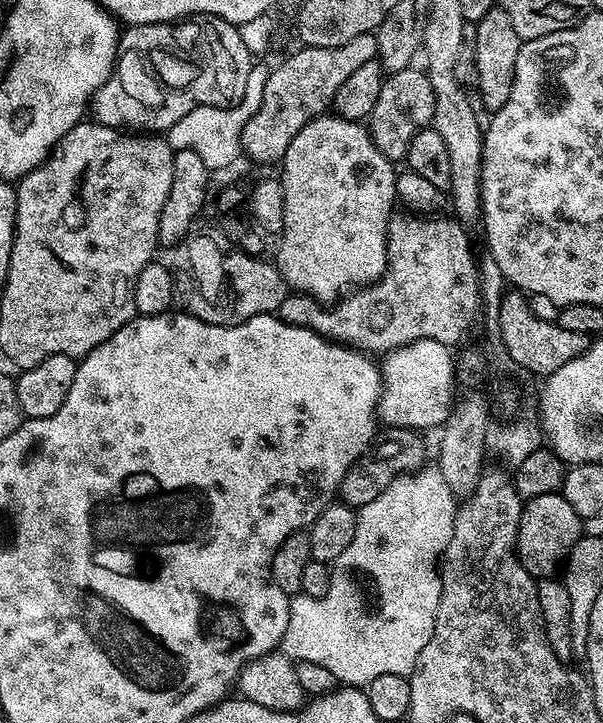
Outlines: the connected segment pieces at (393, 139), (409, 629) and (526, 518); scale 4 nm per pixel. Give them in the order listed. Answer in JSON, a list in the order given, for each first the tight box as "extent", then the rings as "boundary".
[{"extent":[366,66,434,162],"boundary":[[[416,66],[385,75],[378,93],[378,102],[366,119],[366,127],[374,146],[393,162],[403,161],[408,154],[408,143],[432,123],[434,114],[434,86],[430,86],[427,71],[420,72]]]},{"extent":[279,466,458,686],"boundary":[[[425,466],[417,468],[415,472],[407,472],[404,476],[396,476],[390,486],[374,502],[362,506],[356,513],[356,529],[354,538],[350,538],[350,546],[338,554],[338,558],[331,565],[332,577],[328,580],[328,593],[324,597],[304,596],[296,594],[288,601],[290,606],[290,620],[286,622],[286,634],[282,634],[279,651],[283,652],[289,660],[295,662],[315,662],[317,666],[326,666],[330,674],[344,686],[366,686],[378,678],[378,674],[398,674],[399,676],[411,677],[414,666],[418,662],[418,654],[422,654],[422,646],[430,642],[436,625],[438,614],[438,602],[442,598],[442,582],[440,581],[440,569],[438,557],[448,548],[448,543],[454,530],[454,518],[458,507],[458,498],[446,486],[446,478],[442,478],[439,467]]]},{"extent":[516,492,582,578],"boundary":[[[560,492],[542,494],[539,498],[523,501],[520,509],[520,525],[516,535],[516,555],[531,576],[552,578],[561,571],[572,547],[580,541],[582,521],[574,514],[574,506],[566,502]]]}]

